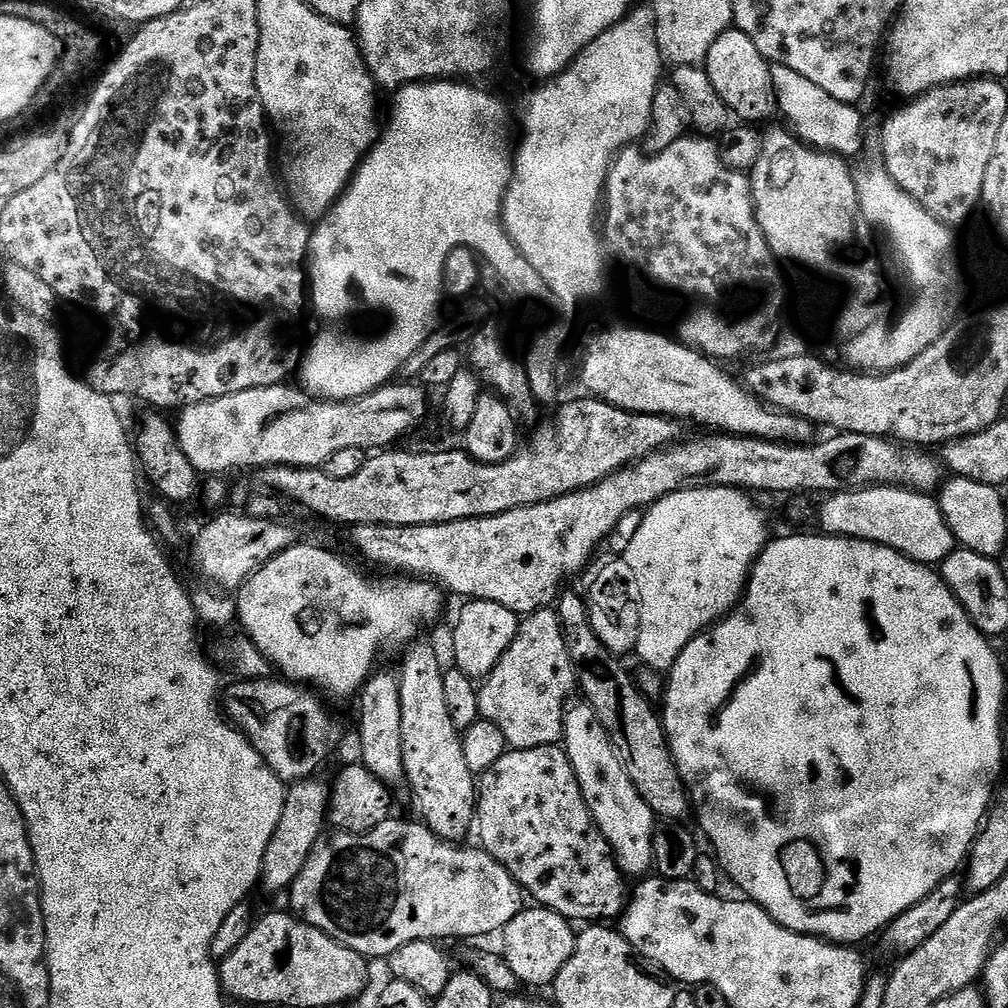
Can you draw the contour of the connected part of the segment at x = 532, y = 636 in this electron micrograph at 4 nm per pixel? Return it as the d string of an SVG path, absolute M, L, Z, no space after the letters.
M551 607L539 608L537 612L527 613L521 619L518 634L510 642L506 654L502 654L492 673L484 677L479 685L480 715L483 719L494 722L494 726L498 726L502 734L506 734L509 749L559 745L564 738L564 714L573 699L572 691L575 693L577 688L576 671L566 650L566 640L560 620Z

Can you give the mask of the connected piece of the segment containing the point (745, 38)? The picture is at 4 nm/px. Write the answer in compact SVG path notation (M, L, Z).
M732 27L718 36L710 48L704 67L710 74L719 96L731 115L736 115L746 124L758 124L775 111L775 92L770 62L754 45L750 36L737 27Z

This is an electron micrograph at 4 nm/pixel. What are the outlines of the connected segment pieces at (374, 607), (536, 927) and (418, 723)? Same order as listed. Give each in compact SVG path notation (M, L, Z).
M298 542L293 548L288 548L282 554L278 554L270 562L263 564L258 571L249 576L244 582L244 587L238 592L238 624L244 627L247 639L258 646L264 657L274 665L281 677L287 678L292 682L299 682L305 686L311 686L321 693L329 692L332 696L352 696L355 697L365 684L365 681L372 676L377 667L376 659L380 656L383 648L400 648L411 645L417 639L420 628L427 624L432 624L440 616L440 611L444 608L445 593L441 591L435 583L425 582L420 578L388 578L383 584L380 580L371 580L368 576L363 576L356 568L351 568L340 556L335 556L332 552L327 552L324 548L315 548L312 544Z
M539 906L525 907L519 912L502 933L504 948L502 955L505 962L514 970L521 985L533 984L534 987L551 986L556 981L556 975L570 962L570 954L574 952L577 933L572 932L573 925L564 916L559 916L554 910Z
M417 643L403 653L398 679L402 718L402 762L406 787L412 791L412 804L416 807L419 823L426 825L440 840L464 842L474 828L478 780L466 766L462 755L462 733L450 722L450 710L446 710L446 694L442 691L445 669L440 668L440 656L428 644Z

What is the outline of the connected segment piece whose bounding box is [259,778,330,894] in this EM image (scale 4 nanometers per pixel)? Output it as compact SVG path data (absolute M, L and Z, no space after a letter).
M320 779L300 780L287 789L282 818L278 818L278 830L274 830L263 854L259 887L268 894L278 894L291 887L306 864L306 858L311 854L313 846L321 839L320 827L325 827L328 818L330 784L327 779Z

